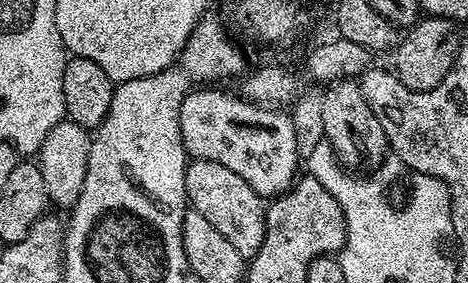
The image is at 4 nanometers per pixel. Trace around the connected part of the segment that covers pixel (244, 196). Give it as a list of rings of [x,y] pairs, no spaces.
[[[191,159],[185,169],[185,193],[190,210],[201,213],[237,253],[241,253],[244,261],[250,261],[261,249],[265,241],[265,225],[267,224],[267,208],[263,196],[258,195],[237,173],[225,169],[225,165],[217,165],[217,161],[201,161]]]

